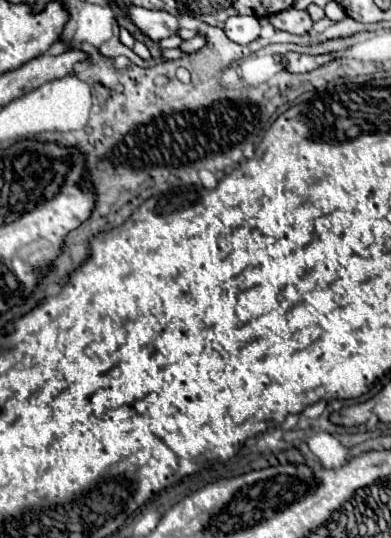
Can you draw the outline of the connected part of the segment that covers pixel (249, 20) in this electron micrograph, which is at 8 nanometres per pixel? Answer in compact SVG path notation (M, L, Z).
M230 16L224 32L236 44L250 44L260 36L260 24L256 16Z

